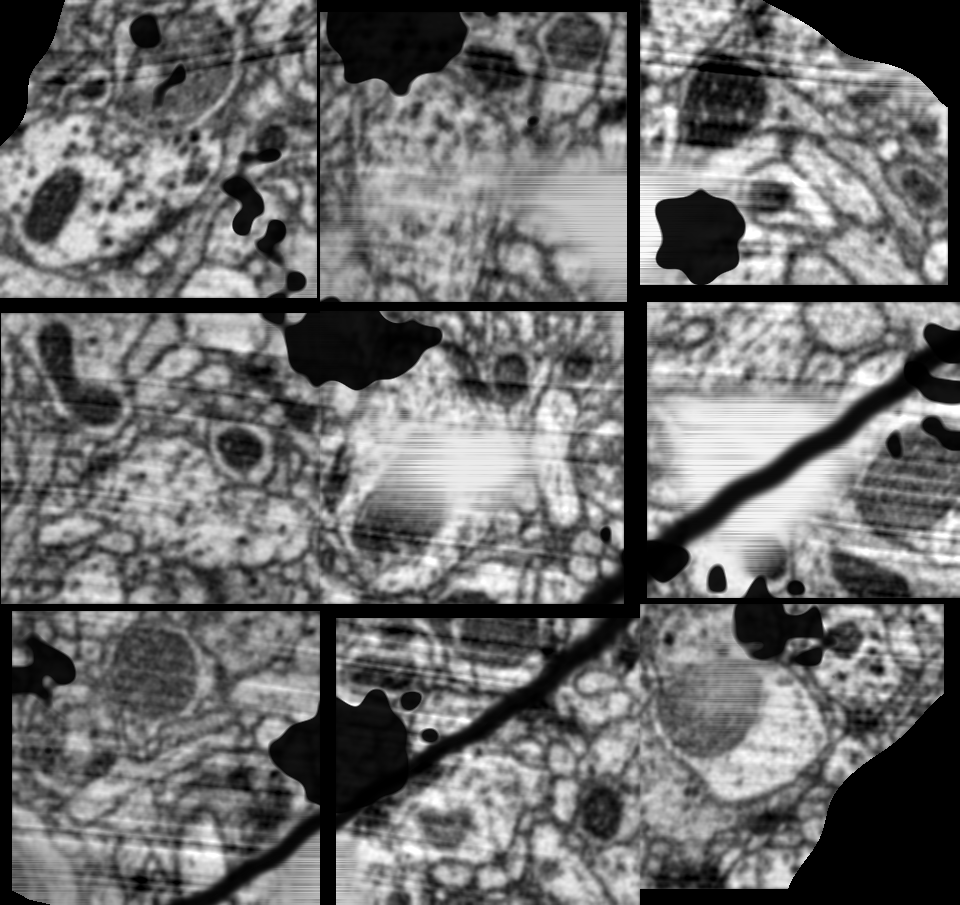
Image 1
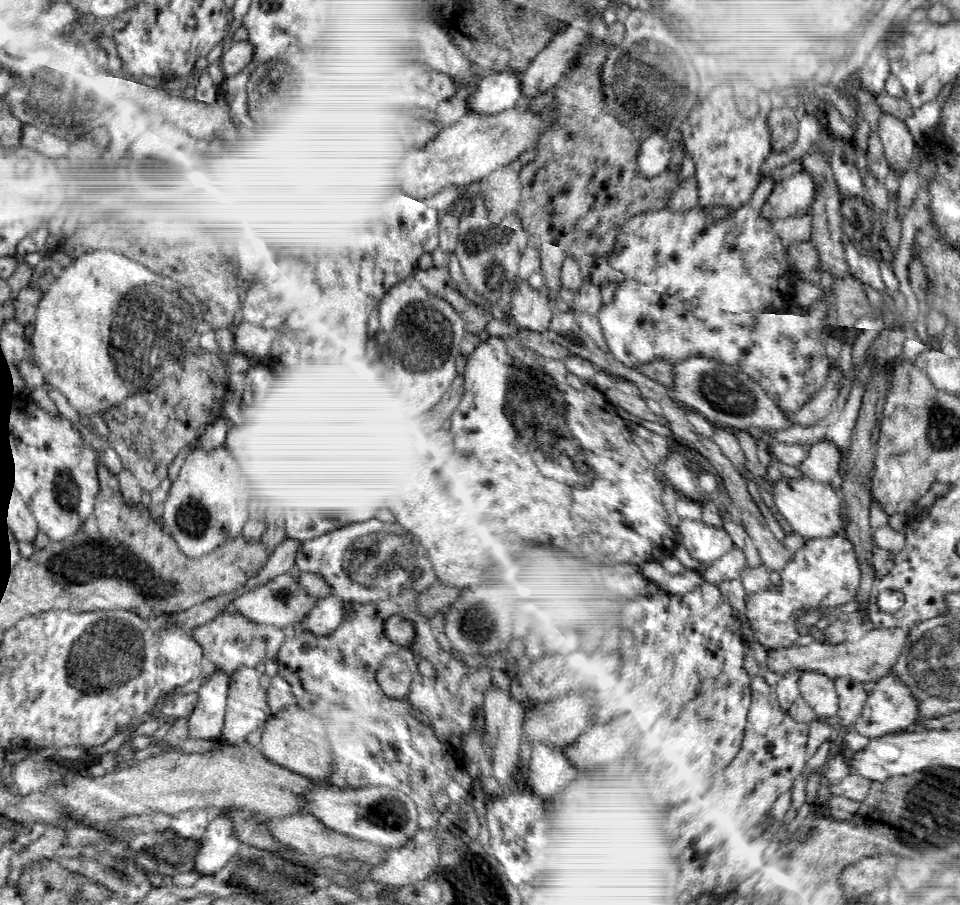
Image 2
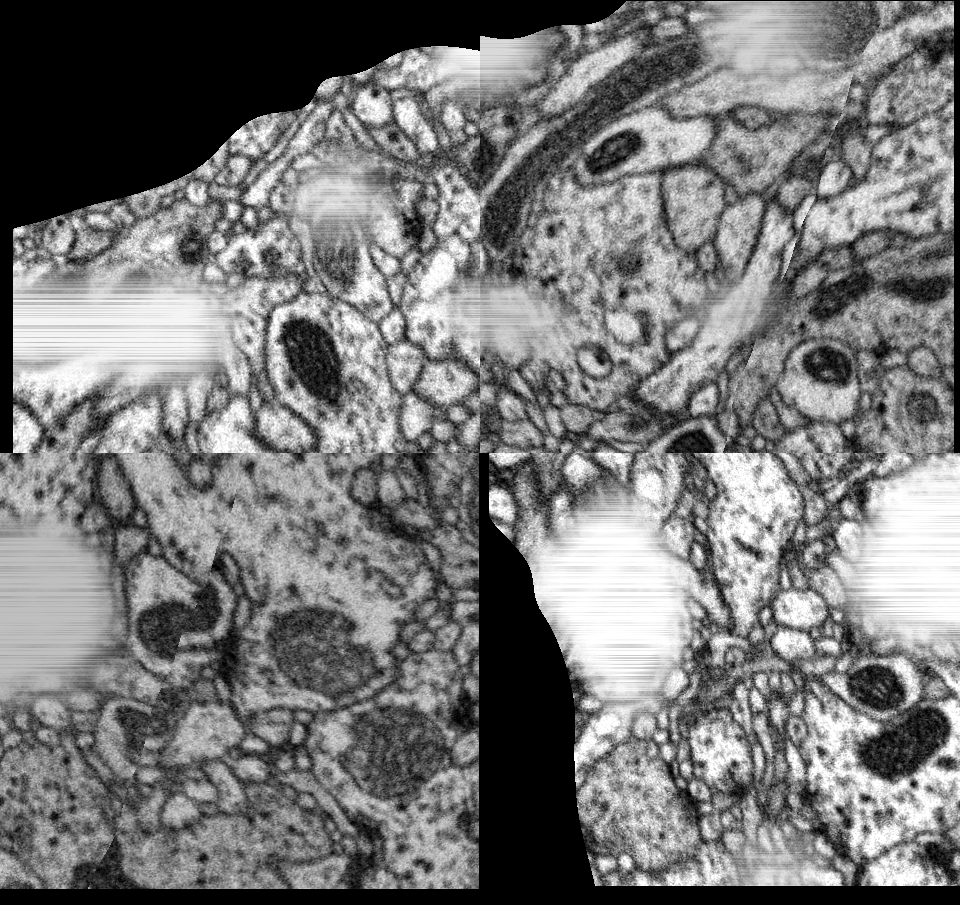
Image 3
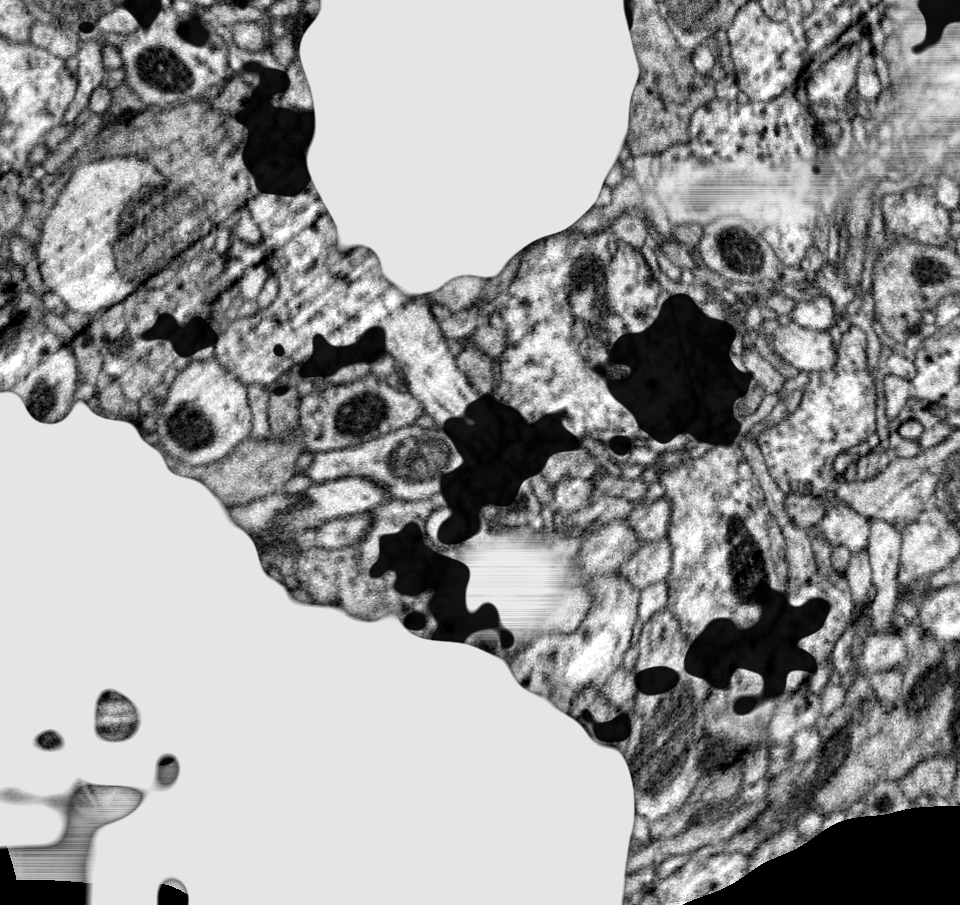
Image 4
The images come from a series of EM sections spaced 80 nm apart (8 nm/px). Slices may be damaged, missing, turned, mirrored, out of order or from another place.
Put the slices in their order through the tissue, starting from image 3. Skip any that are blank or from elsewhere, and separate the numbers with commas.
3, 4, 2, 1

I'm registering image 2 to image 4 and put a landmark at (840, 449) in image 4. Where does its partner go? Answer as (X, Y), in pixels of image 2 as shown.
(818, 612)

